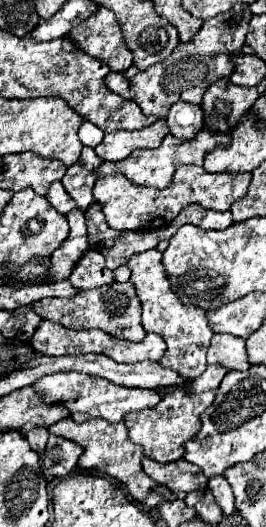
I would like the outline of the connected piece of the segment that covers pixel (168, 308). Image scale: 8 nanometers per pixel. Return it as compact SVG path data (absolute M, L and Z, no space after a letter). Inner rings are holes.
M157 249L145 251L141 255L133 255L133 259L129 259L129 269L131 269L131 283L135 285L137 297L143 303L143 321L141 323L143 323L145 331L161 335L163 341L167 343L167 351L159 363L163 367L177 371L185 379L197 379L207 367L205 355L207 355L209 341L213 337L213 331L207 325L205 311L197 309L197 307L185 307L179 301L179 297L171 291L171 283L165 275L165 267L161 263L161 253Z

